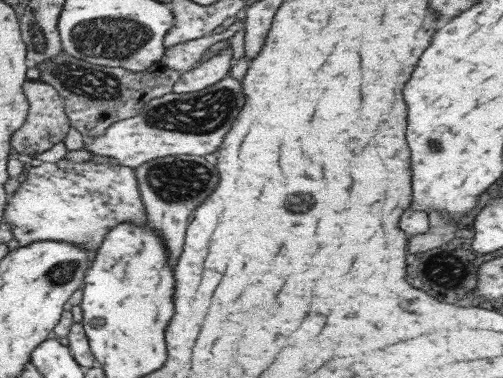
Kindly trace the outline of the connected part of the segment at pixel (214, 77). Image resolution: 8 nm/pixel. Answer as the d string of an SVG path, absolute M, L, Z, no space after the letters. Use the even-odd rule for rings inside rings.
M227 39L225 41L227 41L227 46L217 51L216 55L193 67L191 71L182 72L172 85L172 92L193 93L227 76L231 68L230 61L233 59L231 45Z

